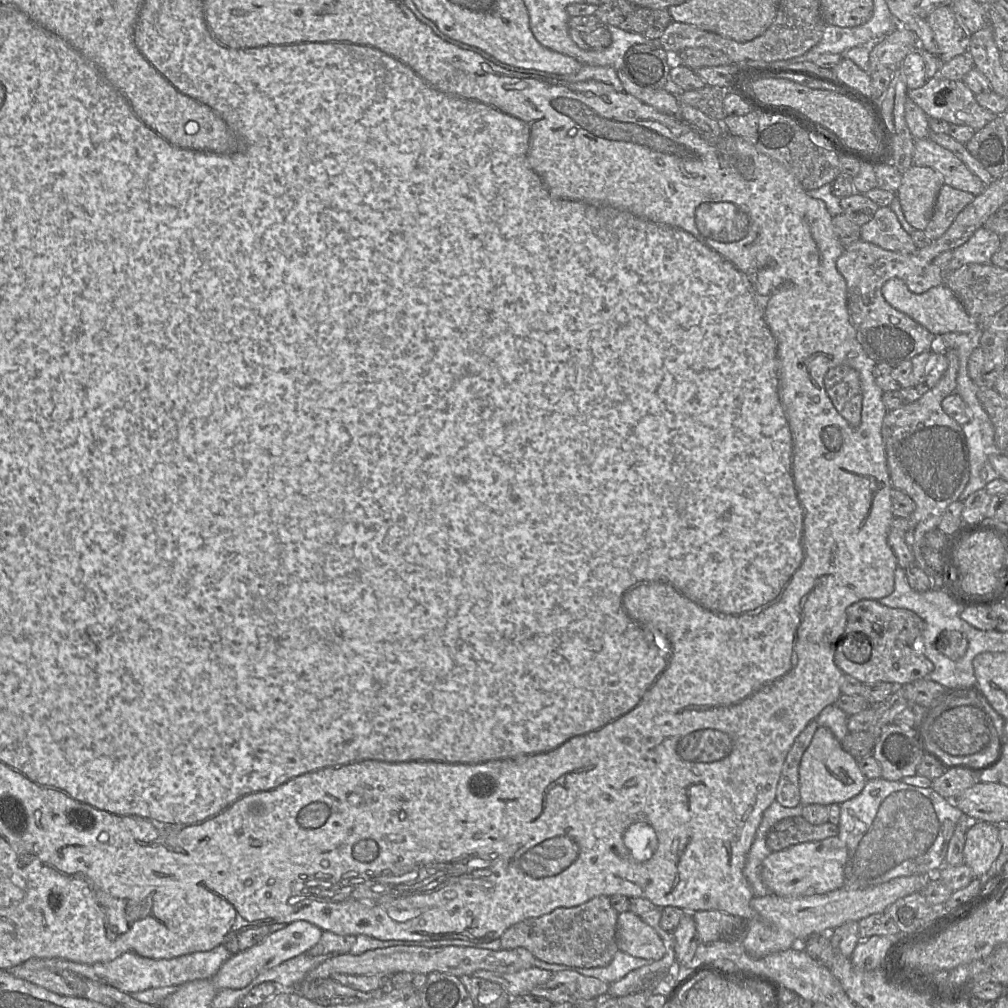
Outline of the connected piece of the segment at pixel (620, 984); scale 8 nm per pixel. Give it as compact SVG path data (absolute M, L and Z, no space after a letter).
M656 908L645 913L645 923L650 925L663 940L665 954L660 960L629 972L622 979L610 983L607 995L621 997L639 991L650 991L653 994L657 984L664 980L675 960L675 937L673 932L667 932L660 926L662 908Z

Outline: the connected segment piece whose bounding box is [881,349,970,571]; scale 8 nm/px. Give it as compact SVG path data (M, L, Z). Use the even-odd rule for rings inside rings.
M955 349L947 350L945 356L948 360L948 368L937 385L932 389L923 389L921 397L914 403L887 411L881 429L892 486L905 492L915 503L915 510L908 518L906 543L915 557L916 566L924 571L927 571L927 563L923 556L923 547L926 546L925 535L938 528L947 507L958 501L970 478L969 451L962 426L948 416L941 406L945 398L955 393L959 369L959 359Z

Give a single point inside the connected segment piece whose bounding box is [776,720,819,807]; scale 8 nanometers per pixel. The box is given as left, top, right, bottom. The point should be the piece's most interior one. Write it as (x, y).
(787, 793)

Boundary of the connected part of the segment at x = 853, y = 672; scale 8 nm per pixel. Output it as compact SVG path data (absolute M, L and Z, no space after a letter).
M863 599L850 605L846 615L846 627L834 655L835 664L844 674L863 684L888 682L898 687L928 678L933 671L934 665L924 654L925 623L913 611Z

